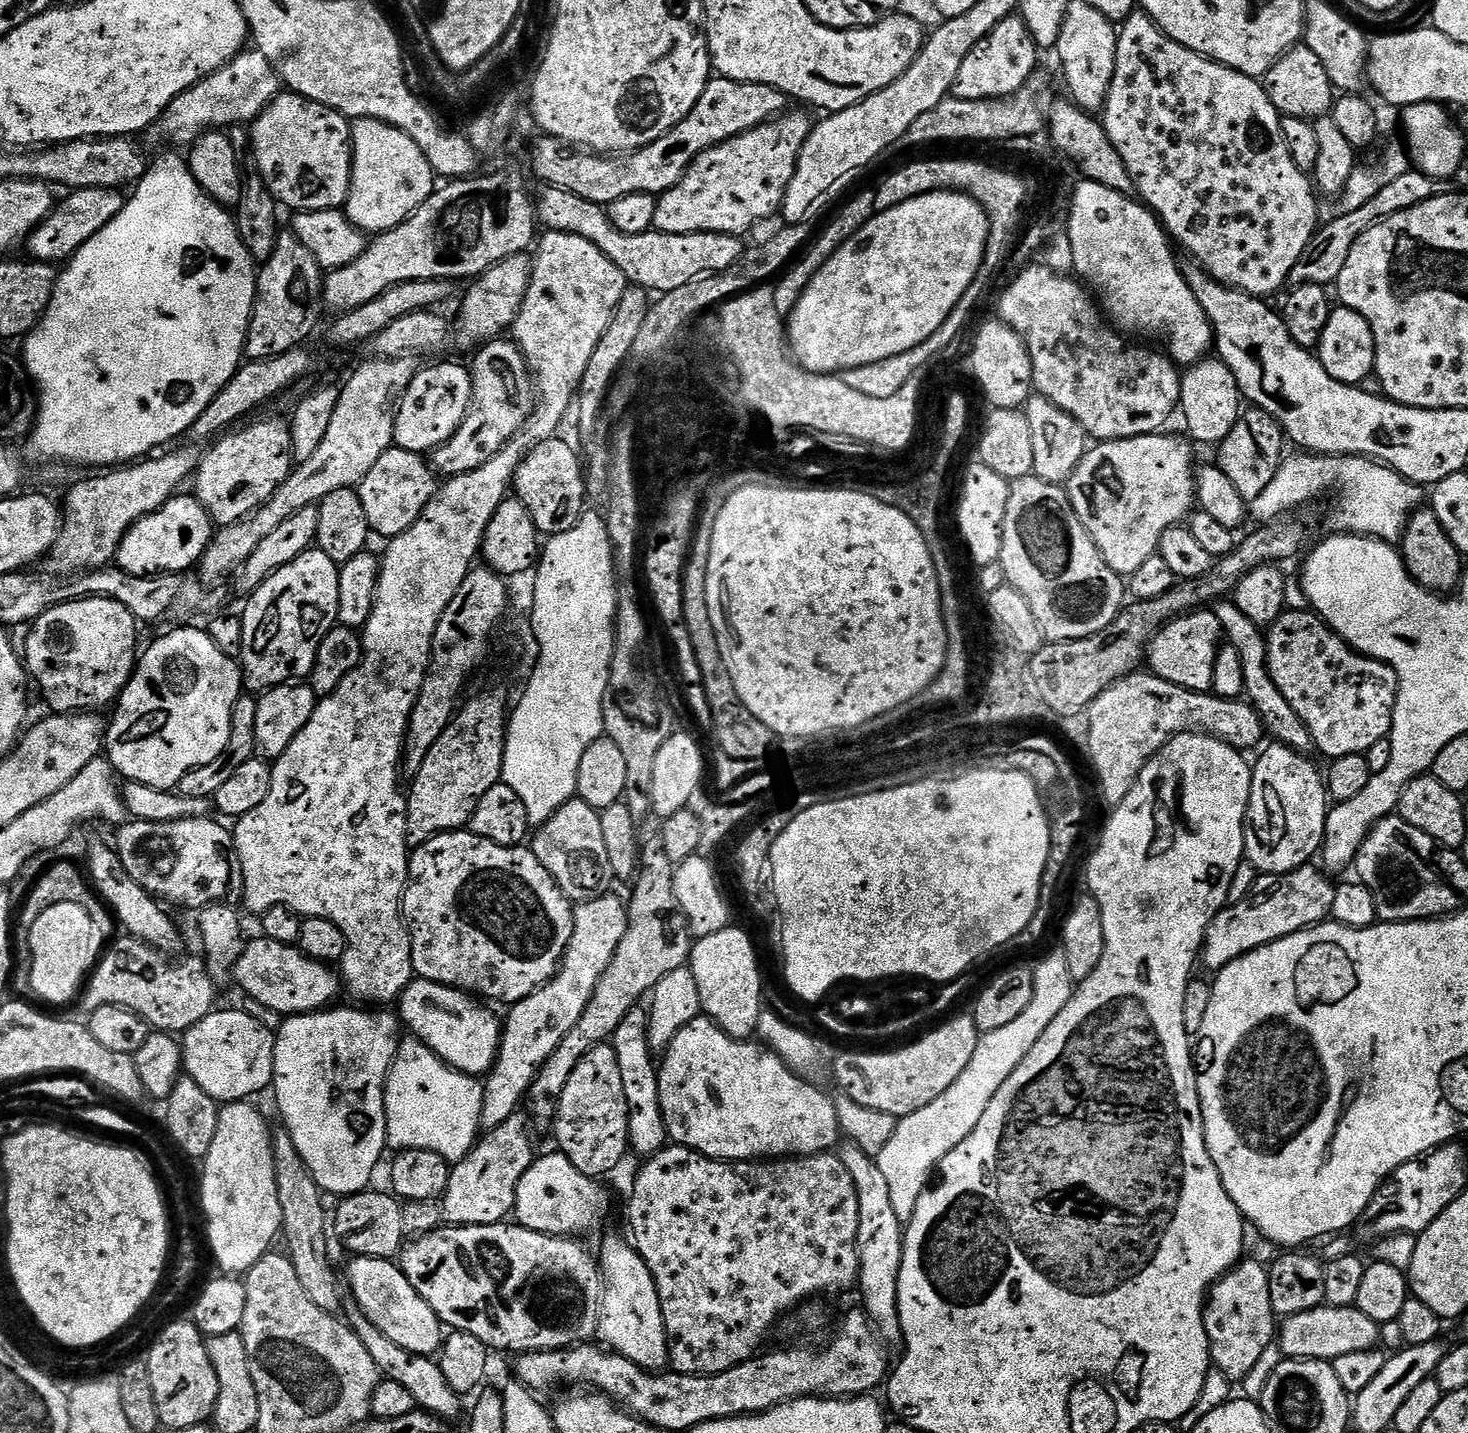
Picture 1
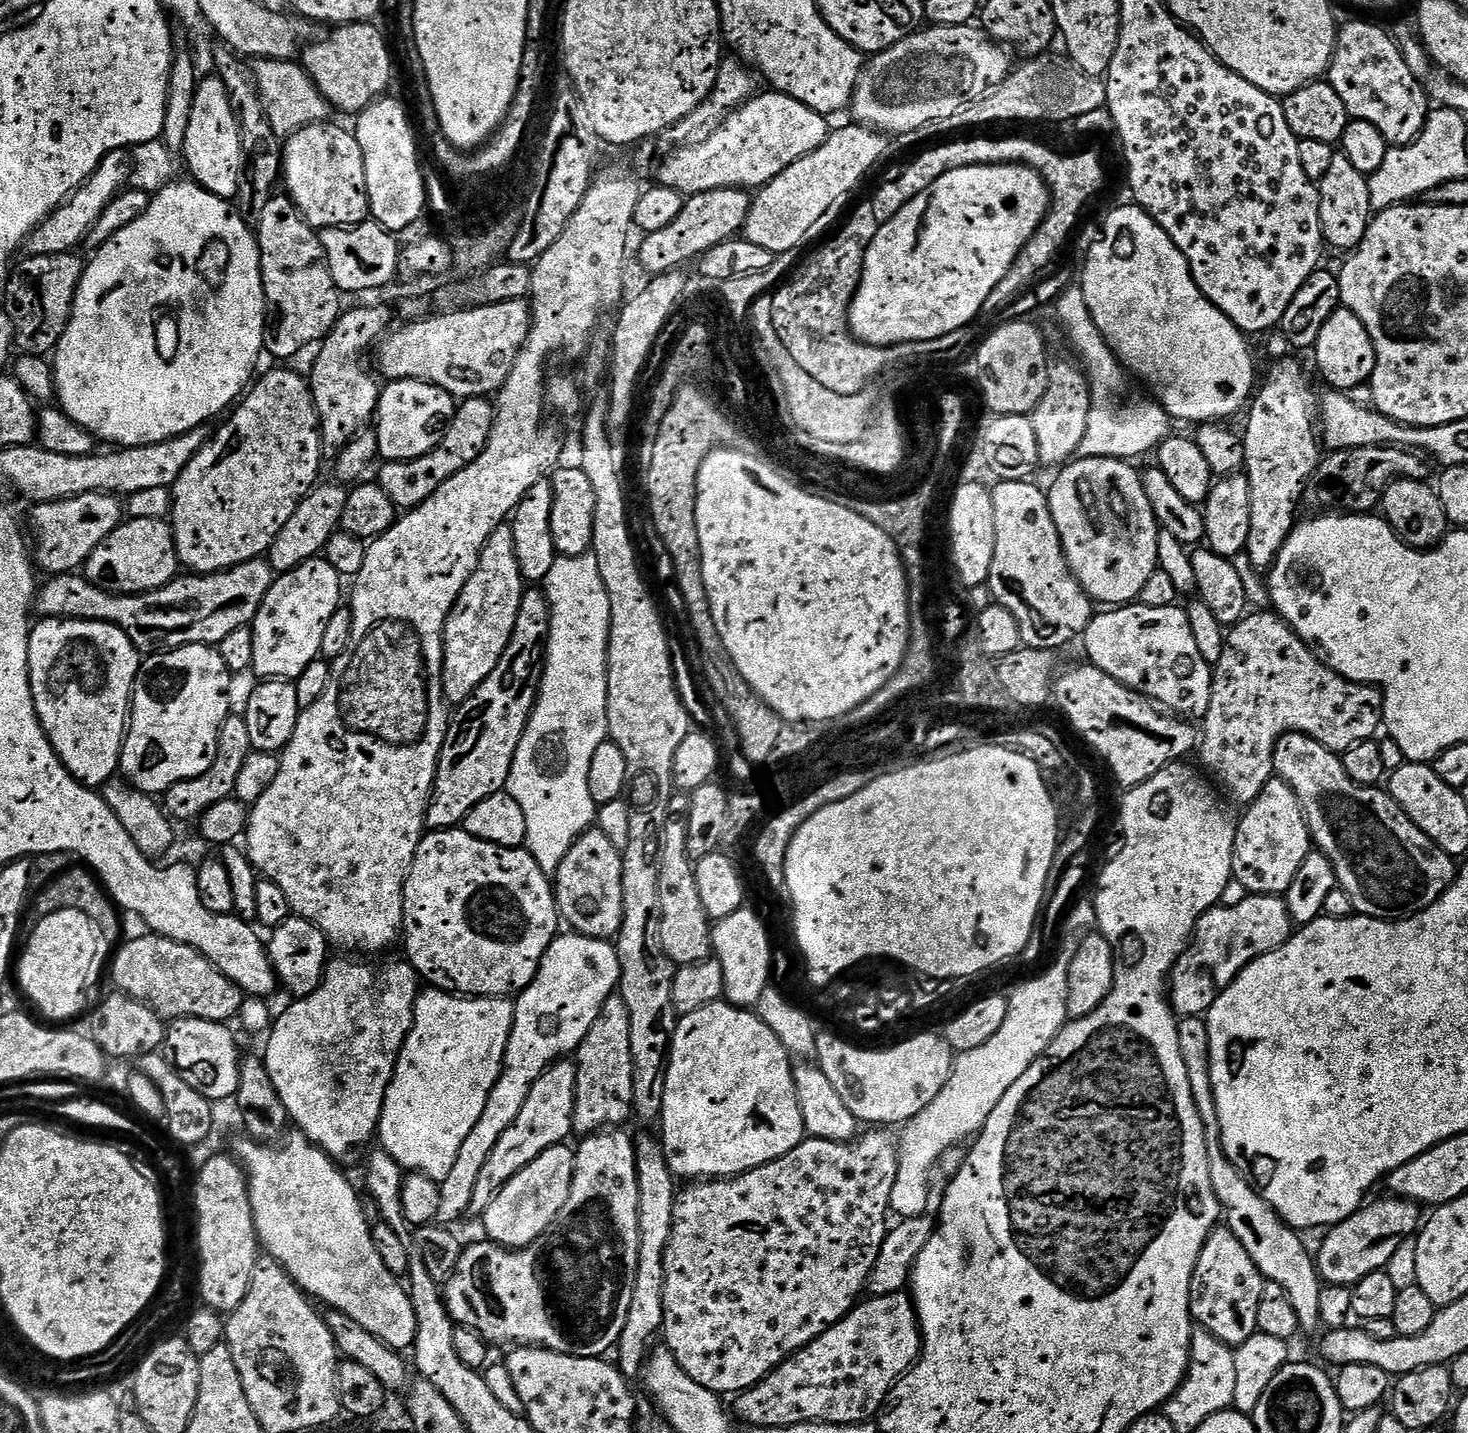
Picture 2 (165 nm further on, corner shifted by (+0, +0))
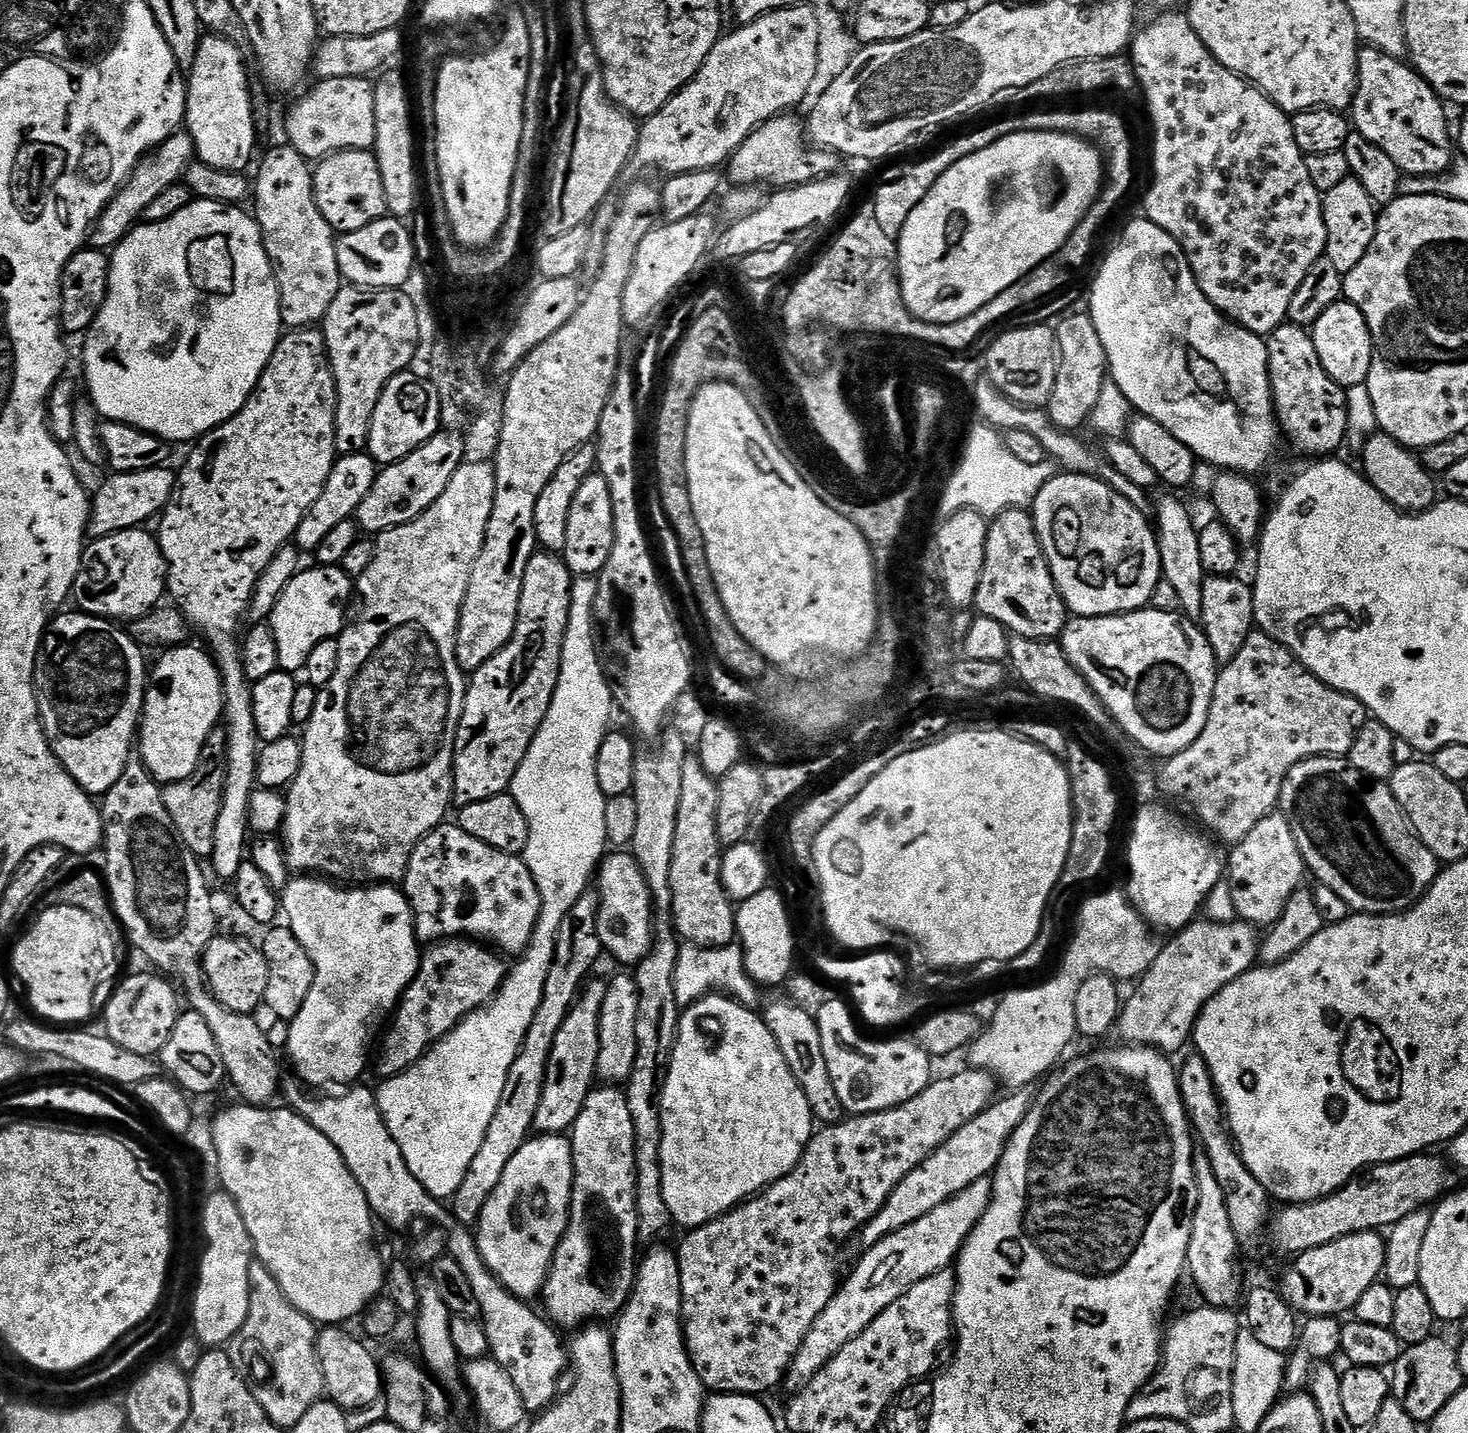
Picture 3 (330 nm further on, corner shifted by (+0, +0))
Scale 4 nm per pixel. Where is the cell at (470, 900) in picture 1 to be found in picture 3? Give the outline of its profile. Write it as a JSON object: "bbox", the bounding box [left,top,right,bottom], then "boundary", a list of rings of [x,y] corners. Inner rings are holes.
{"bbox":[402,822,540,958],"boundary":[[[451,822],[441,824],[418,842],[402,891],[412,908],[417,940],[475,938],[512,958],[528,949],[540,913],[538,886],[526,862],[520,856],[486,846],[478,838],[470,838],[466,830]]]}

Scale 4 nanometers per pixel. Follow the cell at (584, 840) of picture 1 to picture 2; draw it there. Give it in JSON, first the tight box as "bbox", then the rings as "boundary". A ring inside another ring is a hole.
{"bbox":[554,830,624,940],"boundary":[[[598,830],[583,832],[570,846],[562,866],[554,874],[556,907],[563,923],[571,931],[581,932],[584,936],[593,936],[599,940],[612,940],[619,936],[624,913],[624,895],[622,894],[622,874],[624,857],[621,849],[615,848]]]}

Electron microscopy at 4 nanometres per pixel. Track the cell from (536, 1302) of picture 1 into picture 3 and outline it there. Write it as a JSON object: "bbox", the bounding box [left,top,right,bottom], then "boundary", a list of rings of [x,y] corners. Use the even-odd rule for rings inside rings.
{"bbox":[542,1086,639,1330],"boundary":[[[620,1086],[593,1087],[582,1106],[582,1114],[578,1114],[578,1118],[572,1123],[570,1139],[574,1166],[572,1210],[568,1214],[568,1228],[560,1239],[552,1265],[548,1268],[548,1276],[544,1280],[542,1301],[548,1307],[546,1316],[553,1325],[561,1329],[579,1330],[591,1325],[593,1321],[608,1322],[604,1320],[611,1321],[619,1317],[636,1285],[636,1244],[638,1245],[639,1235],[636,1213],[636,1143],[634,1118],[630,1118],[627,1091]]]}

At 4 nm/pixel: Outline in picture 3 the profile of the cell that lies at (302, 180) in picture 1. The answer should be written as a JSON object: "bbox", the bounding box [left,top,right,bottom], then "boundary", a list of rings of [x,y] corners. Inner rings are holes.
{"bbox":[312,148,389,233],"boundary":[[[352,148],[349,152],[336,152],[315,165],[312,181],[318,210],[322,210],[322,218],[330,222],[333,233],[362,230],[362,226],[370,226],[370,222],[389,215],[386,190],[382,186],[382,170],[376,161],[375,151],[363,152]]]}

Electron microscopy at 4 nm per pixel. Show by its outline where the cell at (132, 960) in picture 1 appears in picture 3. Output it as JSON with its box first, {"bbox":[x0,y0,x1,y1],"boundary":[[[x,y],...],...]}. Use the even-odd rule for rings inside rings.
{"bbox":[204,934,270,1016],"boundary":[[[218,934],[204,951],[204,979],[212,997],[226,1010],[234,1010],[243,1016],[251,1016],[264,1002],[266,982],[270,982],[270,966],[263,951],[248,940],[235,940],[232,936]]]}

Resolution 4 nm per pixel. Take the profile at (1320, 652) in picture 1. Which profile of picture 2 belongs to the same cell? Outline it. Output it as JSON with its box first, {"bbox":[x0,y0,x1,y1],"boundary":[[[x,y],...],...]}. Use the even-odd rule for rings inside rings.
{"bbox":[1198,612,1384,806],"boundary":[[[1256,612],[1245,615],[1244,619],[1239,620],[1234,625],[1231,625],[1230,631],[1227,633],[1224,641],[1224,649],[1222,650],[1222,658],[1215,664],[1212,674],[1212,693],[1210,694],[1210,706],[1208,707],[1208,713],[1202,717],[1202,724],[1204,724],[1204,732],[1202,728],[1202,739],[1198,744],[1198,757],[1202,763],[1208,767],[1207,775],[1211,777],[1213,781],[1233,801],[1241,800],[1241,805],[1247,806],[1256,799],[1256,793],[1258,791],[1258,780],[1256,784],[1256,776],[1264,778],[1269,775],[1270,768],[1267,763],[1264,764],[1244,764],[1244,728],[1249,732],[1248,740],[1256,748],[1264,748],[1264,750],[1271,750],[1278,742],[1278,738],[1282,738],[1287,732],[1300,732],[1303,736],[1309,736],[1314,738],[1318,742],[1322,742],[1322,746],[1329,748],[1331,752],[1342,754],[1346,750],[1350,750],[1358,742],[1363,740],[1371,740],[1377,734],[1376,731],[1381,731],[1384,723],[1384,693],[1381,689],[1370,684],[1355,684],[1352,680],[1347,680],[1345,676],[1338,675],[1333,668],[1328,667],[1327,663],[1313,649],[1309,648],[1307,644],[1304,644],[1299,636],[1296,635],[1296,631],[1290,627],[1285,620],[1281,620],[1279,616],[1268,612]]]}

